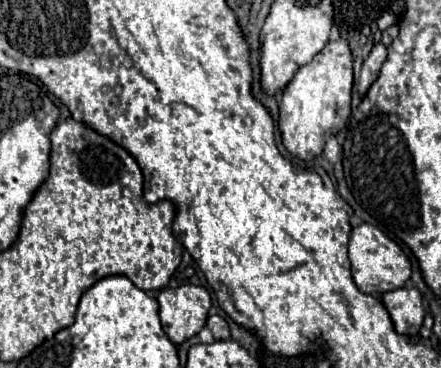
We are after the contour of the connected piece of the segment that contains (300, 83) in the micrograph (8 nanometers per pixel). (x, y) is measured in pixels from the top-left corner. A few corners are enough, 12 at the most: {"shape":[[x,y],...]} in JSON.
{"shape":[[328,42],[286,86],[286,150],[314,160],[350,118],[352,54]]}

